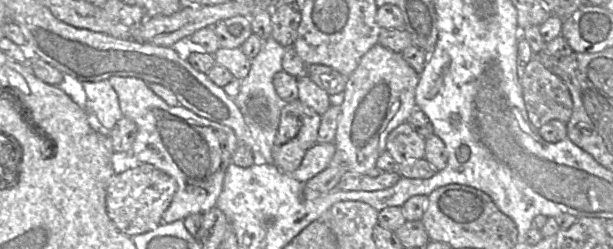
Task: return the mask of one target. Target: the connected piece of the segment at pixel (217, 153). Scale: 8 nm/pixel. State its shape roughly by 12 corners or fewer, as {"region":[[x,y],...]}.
{"region":[[111,77],[130,152],[177,183],[170,224],[216,206],[233,130]]}

